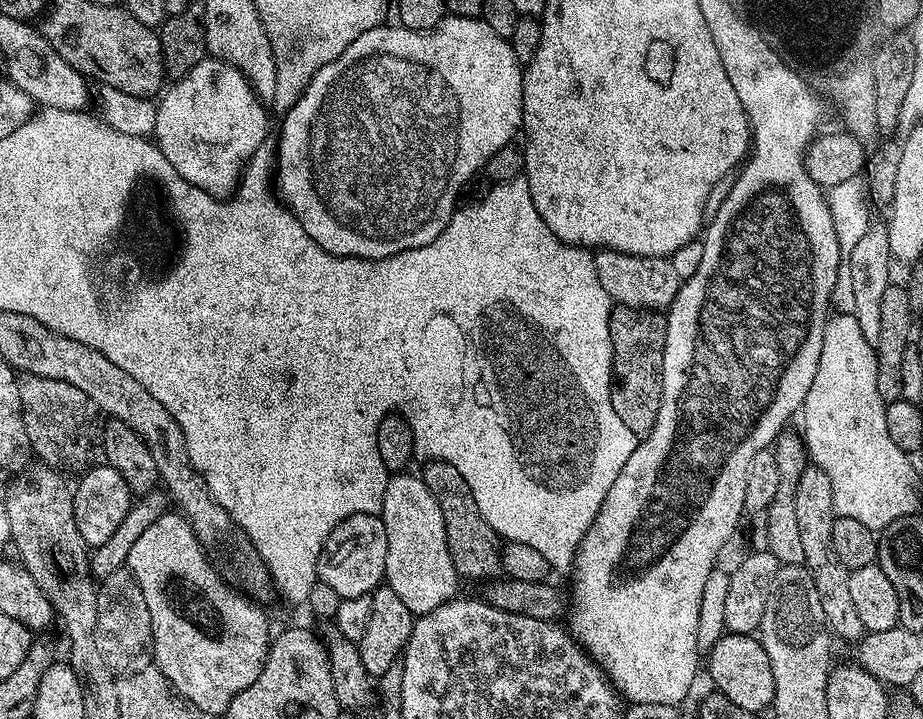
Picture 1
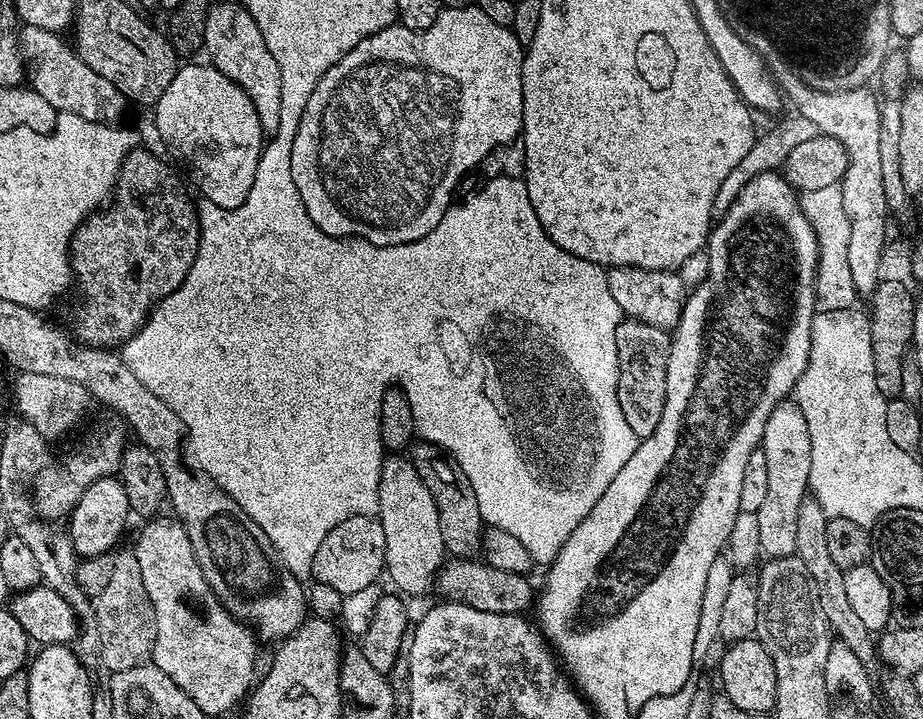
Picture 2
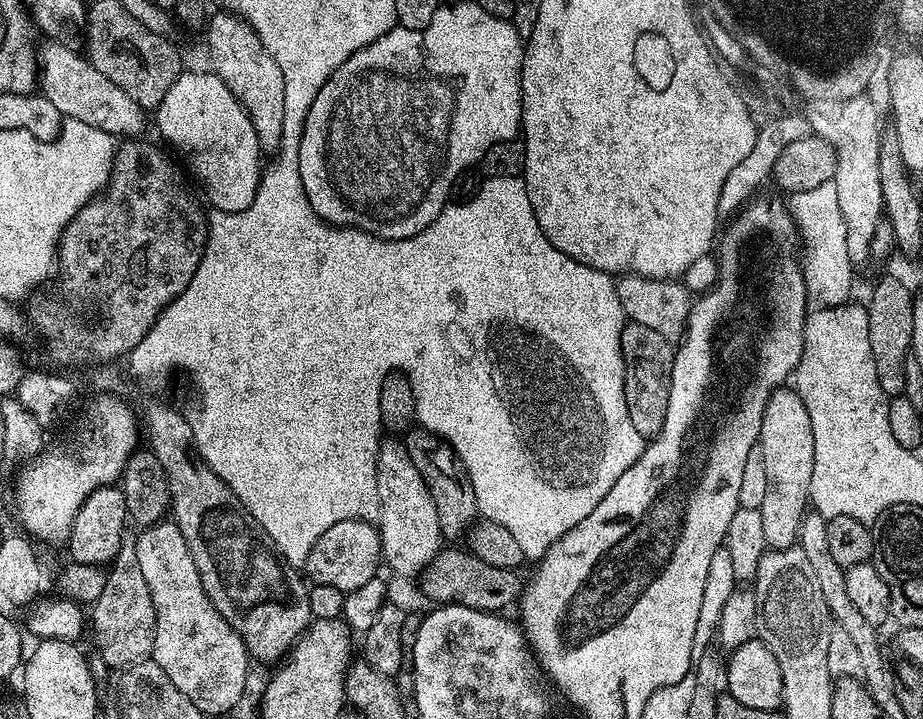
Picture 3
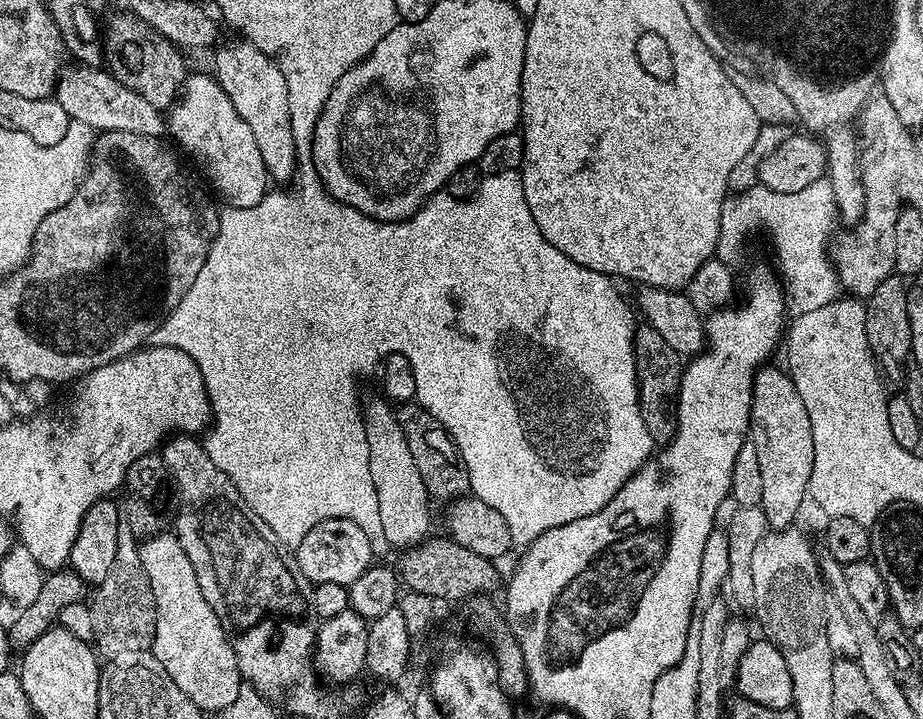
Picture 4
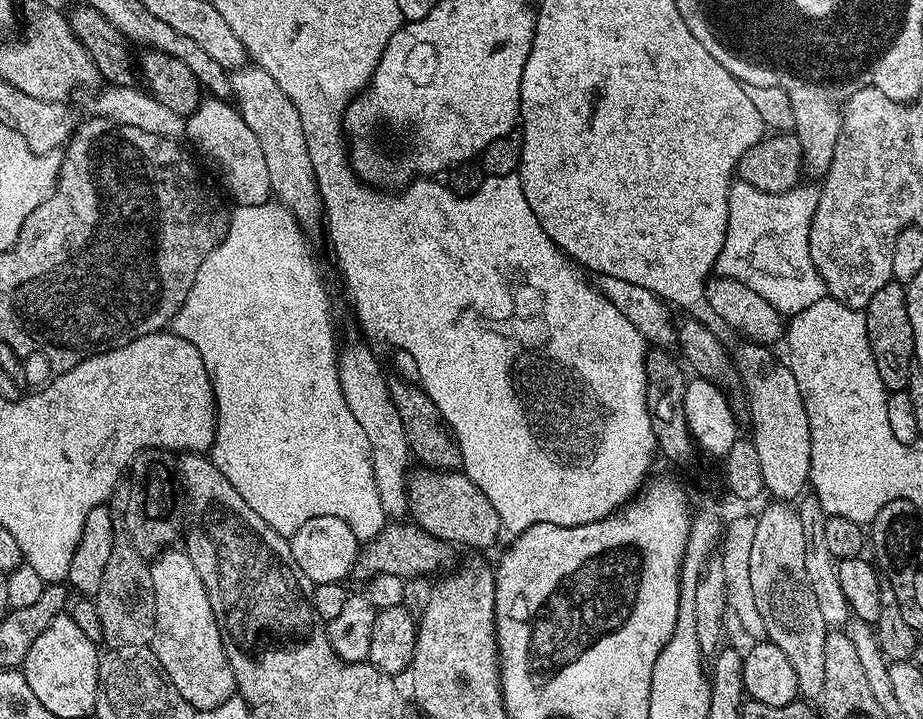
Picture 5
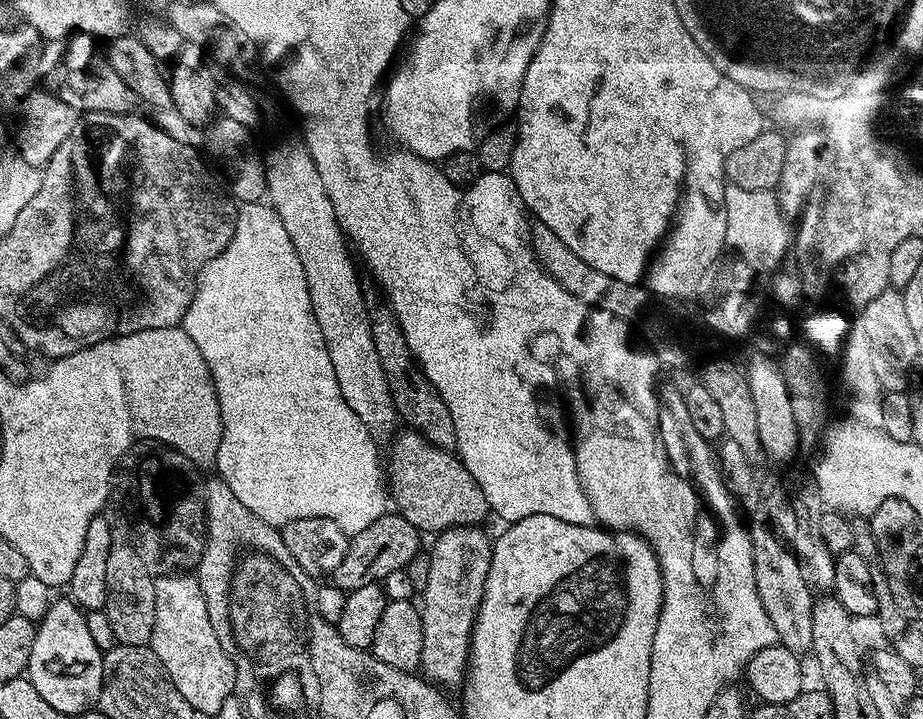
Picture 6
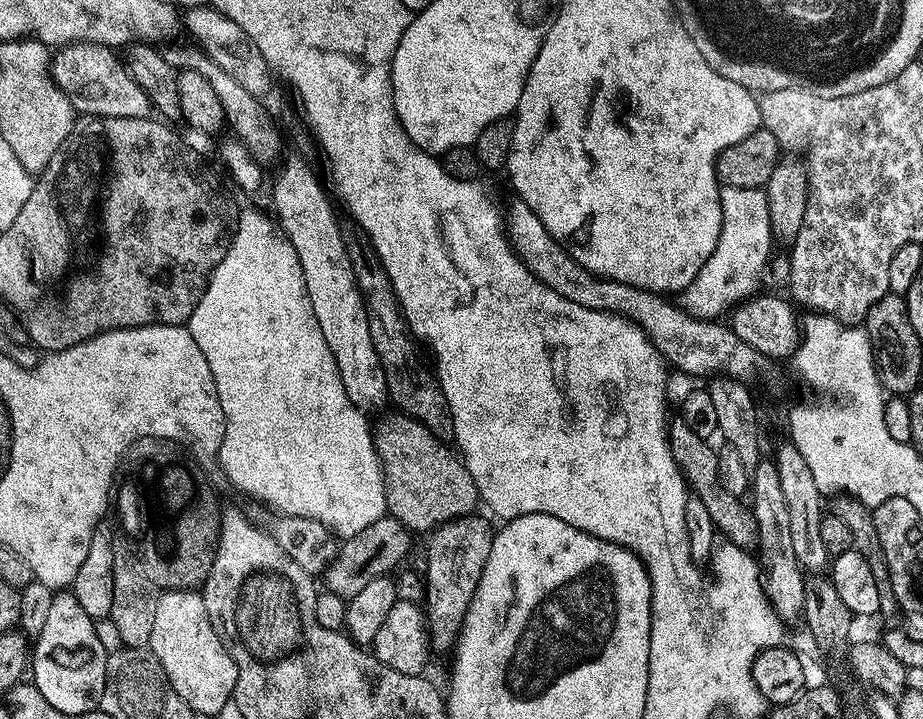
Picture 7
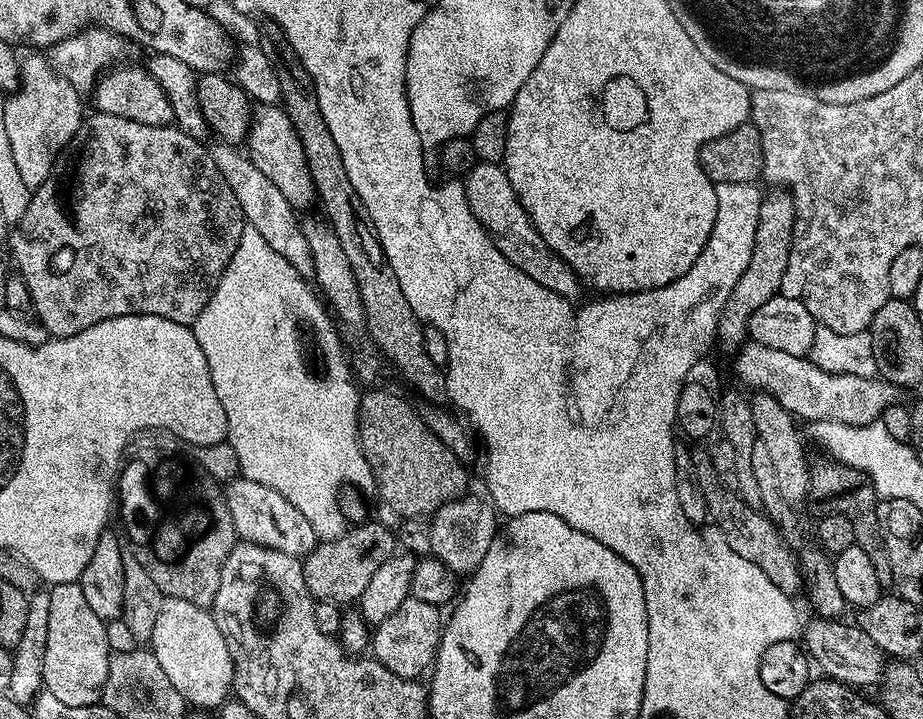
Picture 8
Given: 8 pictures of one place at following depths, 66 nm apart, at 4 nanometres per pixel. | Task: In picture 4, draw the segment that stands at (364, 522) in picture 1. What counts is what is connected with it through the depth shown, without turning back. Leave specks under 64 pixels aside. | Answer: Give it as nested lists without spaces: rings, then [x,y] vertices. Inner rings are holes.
[[[334,518],[314,526],[302,542],[294,546],[294,555],[298,562],[298,570],[311,584],[322,582],[338,582],[350,585],[367,568],[373,567],[372,552],[374,545],[366,538],[366,530],[358,526],[358,522],[350,522],[346,518]]]

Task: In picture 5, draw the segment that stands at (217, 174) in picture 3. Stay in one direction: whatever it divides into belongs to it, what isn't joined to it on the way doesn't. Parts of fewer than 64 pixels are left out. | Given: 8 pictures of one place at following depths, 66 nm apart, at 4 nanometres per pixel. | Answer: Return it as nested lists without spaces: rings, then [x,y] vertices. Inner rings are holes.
[[[204,98],[200,105],[193,110],[191,116],[186,120],[186,136],[192,139],[192,144],[220,171],[220,180],[224,188],[236,199],[239,206],[258,206],[269,203],[272,196],[270,186],[270,174],[266,171],[266,157],[262,155],[262,146],[258,146],[258,138],[254,138],[254,130],[246,126],[242,114],[227,99]]]

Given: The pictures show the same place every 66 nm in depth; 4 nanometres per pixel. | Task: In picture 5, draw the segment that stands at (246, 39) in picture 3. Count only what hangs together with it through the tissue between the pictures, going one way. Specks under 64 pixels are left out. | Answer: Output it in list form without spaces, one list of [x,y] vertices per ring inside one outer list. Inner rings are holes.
[[[237,68],[231,73],[230,79],[234,107],[242,114],[246,126],[254,130],[254,138],[258,138],[258,146],[262,146],[262,155],[266,157],[272,196],[292,213],[301,228],[311,230],[321,227],[320,191],[316,185],[314,166],[310,162],[308,139],[302,130],[302,118],[298,118],[294,102],[286,98],[286,90],[282,90],[282,86],[278,86],[278,82],[274,82],[274,78],[270,78],[270,74],[261,68]]]

